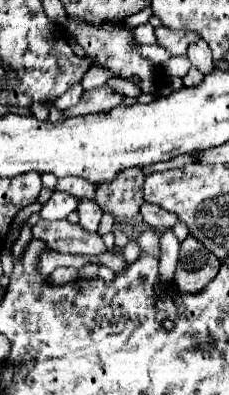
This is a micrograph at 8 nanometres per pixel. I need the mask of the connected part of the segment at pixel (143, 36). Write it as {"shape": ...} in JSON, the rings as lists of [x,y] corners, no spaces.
{"shape":[[[149,23],[135,27],[135,29],[131,31],[131,35],[133,35],[133,39],[139,41],[139,43],[147,43],[147,45],[155,43],[155,33],[153,33],[153,27],[151,27]]]}

